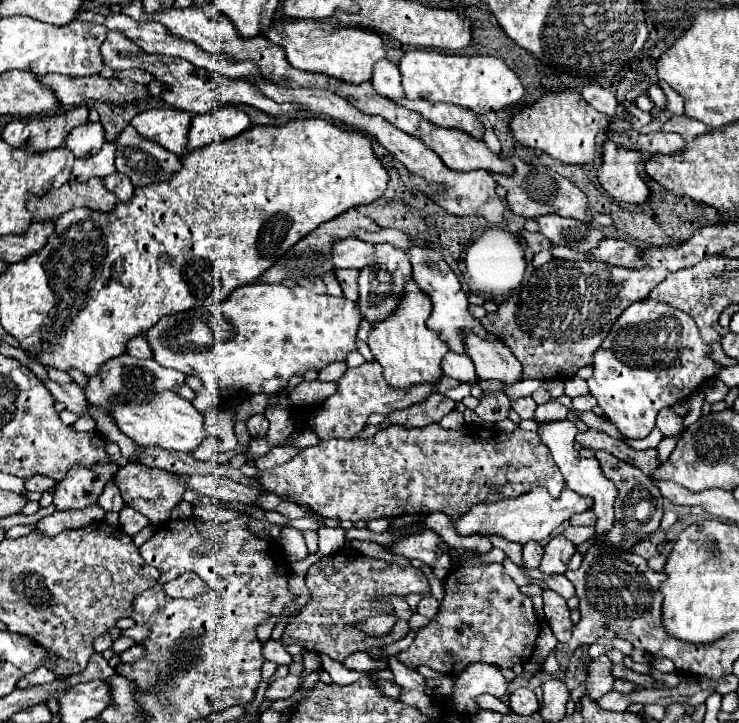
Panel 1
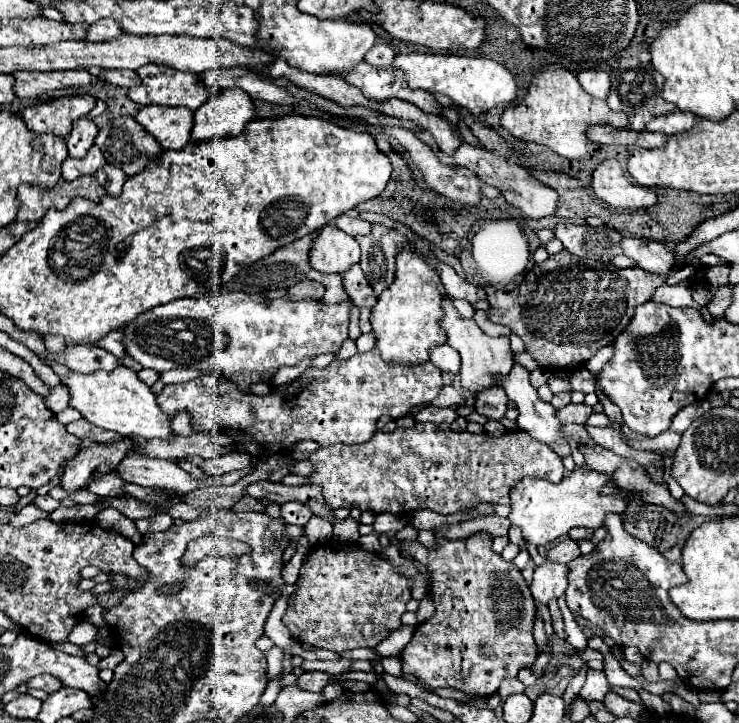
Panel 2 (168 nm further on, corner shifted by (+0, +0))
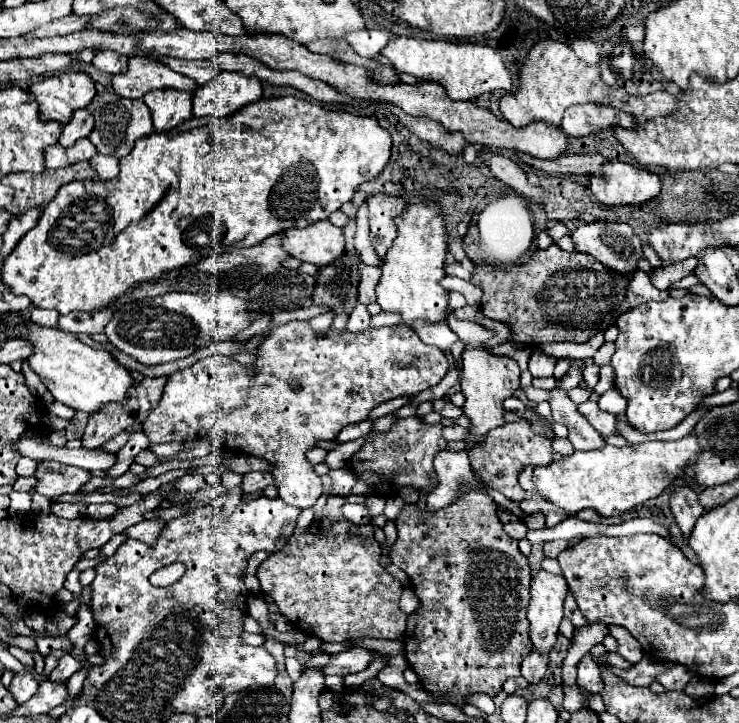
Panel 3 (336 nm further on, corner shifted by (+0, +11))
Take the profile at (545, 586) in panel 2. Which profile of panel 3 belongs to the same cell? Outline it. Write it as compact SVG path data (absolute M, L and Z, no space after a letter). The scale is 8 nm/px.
M543 568L533 574L527 618L531 622L533 646L539 652L549 652L557 640L565 596L567 584L561 574L551 574Z

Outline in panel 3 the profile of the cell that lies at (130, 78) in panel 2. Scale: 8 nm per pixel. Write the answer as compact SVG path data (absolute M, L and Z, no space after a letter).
M105 50L105 52L97 52L91 64L93 64L97 70L107 72L107 74L125 74L125 72L127 72L127 60L129 60L129 58L123 56L123 54Z

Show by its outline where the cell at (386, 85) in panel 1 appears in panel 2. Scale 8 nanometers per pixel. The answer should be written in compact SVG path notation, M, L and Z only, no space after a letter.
M375 43L367 51L367 55L365 55L367 63L371 63L371 65L383 65L383 67L391 67L393 59L395 59L393 49L389 45L383 45L383 43Z

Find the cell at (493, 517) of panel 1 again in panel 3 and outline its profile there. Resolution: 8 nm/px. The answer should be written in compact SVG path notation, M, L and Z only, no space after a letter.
M691 434L677 442L643 442L639 446L605 446L601 450L573 452L559 462L535 468L533 484L547 502L565 510L567 516L585 508L593 508L601 516L617 516L649 498L659 496L669 482L679 476L679 470L695 460L697 452L699 444Z

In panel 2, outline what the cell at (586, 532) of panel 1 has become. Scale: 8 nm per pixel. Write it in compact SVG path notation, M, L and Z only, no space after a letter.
M563 539L563 541L559 541L555 547L549 549L547 559L549 559L549 561L555 561L555 563L565 563L565 565L567 565L569 561L577 559L579 555L581 555L581 551L579 551L577 543L575 543L573 539Z

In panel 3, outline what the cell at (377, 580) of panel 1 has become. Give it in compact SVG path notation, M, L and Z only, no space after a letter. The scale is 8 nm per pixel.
M331 496L325 506L323 518L317 516L313 524L305 530L295 530L283 550L271 554L259 568L257 578L261 590L271 594L279 612L297 628L307 634L317 636L323 642L343 642L353 638L389 638L397 640L405 632L407 614L399 608L399 598L403 586L379 564L381 546L373 536L373 526L355 526L341 516L341 506L345 500L341 496Z

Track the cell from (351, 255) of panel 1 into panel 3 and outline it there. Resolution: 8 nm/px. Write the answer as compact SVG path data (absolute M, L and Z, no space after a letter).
M321 220L307 228L289 228L283 248L301 262L325 266L345 252L345 234L343 228L329 224L329 220Z

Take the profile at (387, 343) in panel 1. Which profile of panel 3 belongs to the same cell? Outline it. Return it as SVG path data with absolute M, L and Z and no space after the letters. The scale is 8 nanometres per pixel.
M407 206L407 210L397 216L397 228L399 234L393 242L393 246L385 254L385 262L381 266L381 280L377 284L377 304L381 306L383 312L395 312L401 316L401 322L405 322L409 328L417 318L423 318L427 322L441 322L447 318L447 302L449 302L449 292L441 286L441 280L445 278L445 254L447 254L447 232L445 224L441 218L441 212L437 206Z

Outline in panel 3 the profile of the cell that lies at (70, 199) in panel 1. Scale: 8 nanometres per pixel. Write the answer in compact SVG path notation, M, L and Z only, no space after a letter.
M77 162L67 168L59 170L45 170L41 174L21 172L9 176L9 186L13 186L15 196L13 202L7 206L7 212L13 216L23 214L29 208L41 208L51 202L57 190L73 180L93 180L97 174L93 172L89 162Z

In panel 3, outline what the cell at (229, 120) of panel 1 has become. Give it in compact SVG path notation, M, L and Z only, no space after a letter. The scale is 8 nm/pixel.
M219 72L193 94L193 116L233 116L243 106L261 100L261 82L239 72Z

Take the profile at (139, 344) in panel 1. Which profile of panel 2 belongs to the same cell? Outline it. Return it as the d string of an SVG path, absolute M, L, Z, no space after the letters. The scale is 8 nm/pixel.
M115 329L115 331L109 331L105 337L101 337L97 343L95 343L97 347L101 347L101 349L107 349L109 353L113 353L115 357L125 357L125 351L123 351L123 347L121 347L121 331L119 329Z

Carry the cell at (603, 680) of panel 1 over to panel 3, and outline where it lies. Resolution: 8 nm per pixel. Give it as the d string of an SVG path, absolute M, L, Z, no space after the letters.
M589 654L583 656L583 660L577 664L577 684L589 692L601 692L603 688L601 670Z

